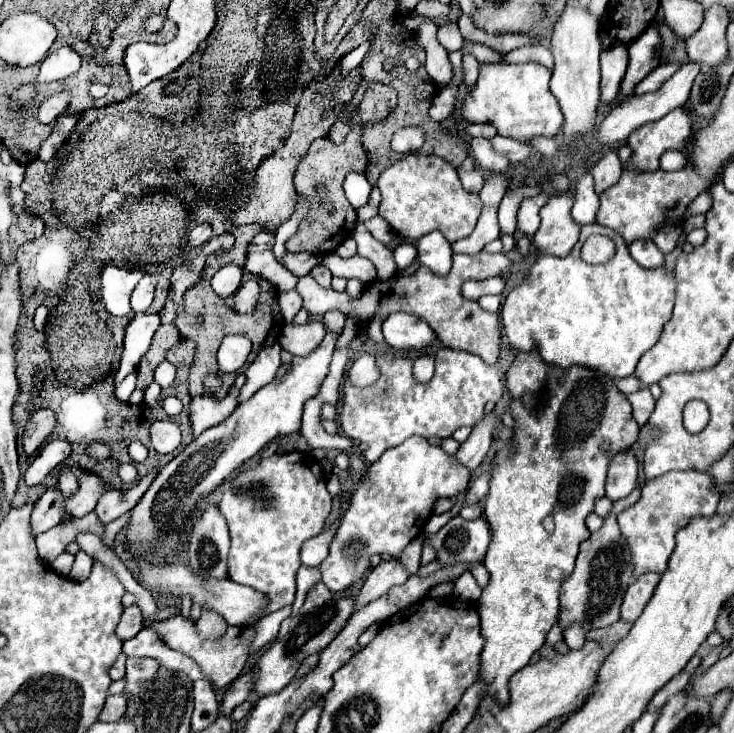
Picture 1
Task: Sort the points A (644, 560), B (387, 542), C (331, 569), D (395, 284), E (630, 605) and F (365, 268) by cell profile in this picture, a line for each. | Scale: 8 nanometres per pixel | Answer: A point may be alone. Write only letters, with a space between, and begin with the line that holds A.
A
B C
D
E
F

